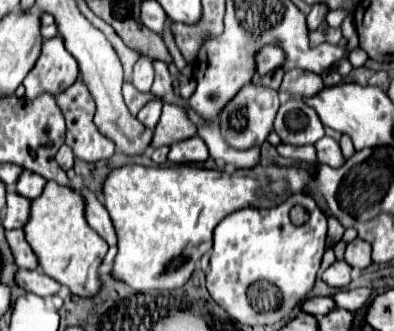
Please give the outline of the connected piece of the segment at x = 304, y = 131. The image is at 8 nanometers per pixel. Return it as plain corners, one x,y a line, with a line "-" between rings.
288,99
282,103
274,121
274,131
280,135
282,143
290,145
312,145
324,137
320,117
302,99

